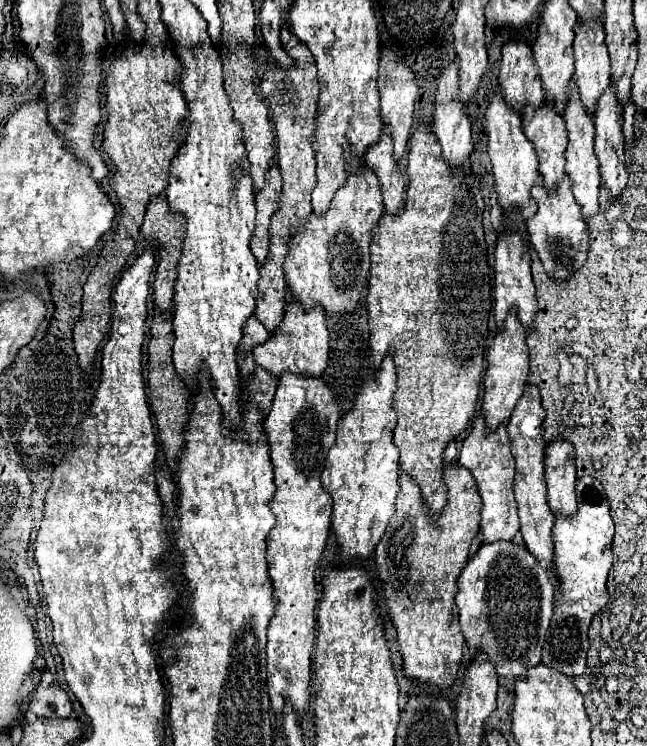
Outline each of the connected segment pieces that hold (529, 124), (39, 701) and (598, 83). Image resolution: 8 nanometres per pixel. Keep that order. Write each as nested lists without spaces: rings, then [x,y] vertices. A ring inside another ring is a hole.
[[[542,104],[540,108],[532,108],[532,106],[524,108],[522,122],[524,122],[524,134],[536,148],[544,184],[548,188],[554,188],[566,174],[564,152],[566,152],[568,136],[566,136],[564,118],[554,108],[548,108],[548,104]]]
[[[38,686],[30,696],[28,708],[38,718],[68,718],[72,714],[70,698],[60,686]]]
[[[576,24],[574,38],[574,56],[576,56],[576,82],[580,88],[580,98],[584,108],[594,114],[596,100],[610,84],[608,68],[610,56],[604,44],[604,24]]]

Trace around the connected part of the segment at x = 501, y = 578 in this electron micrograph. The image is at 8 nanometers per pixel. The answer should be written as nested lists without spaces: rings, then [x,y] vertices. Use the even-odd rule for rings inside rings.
[[[508,540],[482,544],[458,578],[456,606],[470,654],[474,656],[478,648],[488,652],[488,658],[496,666],[498,680],[508,692],[514,692],[516,678],[524,676],[532,664],[540,664],[552,602],[554,586],[548,568],[540,564],[526,546]]]

